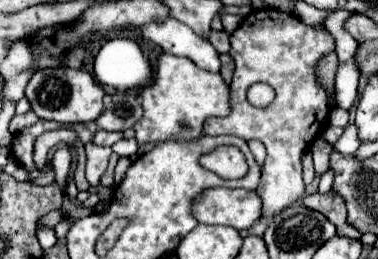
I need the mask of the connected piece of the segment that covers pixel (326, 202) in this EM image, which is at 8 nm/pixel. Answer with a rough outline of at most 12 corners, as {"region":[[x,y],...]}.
{"region":[[314,192],[304,206],[322,212],[340,236],[360,238],[346,222],[346,204],[334,192]]}

